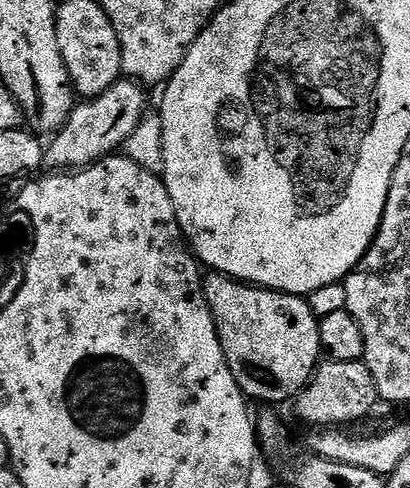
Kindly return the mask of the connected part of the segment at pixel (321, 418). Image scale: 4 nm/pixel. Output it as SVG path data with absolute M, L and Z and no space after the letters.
M325 361L318 366L317 370L313 372L313 379L308 385L306 385L301 394L297 396L295 400L295 406L297 406L297 415L305 423L310 423L313 427L321 427L320 429L333 429L338 425L345 425L341 423L357 423L360 419L365 419L373 411L373 406L379 403L379 396L377 394L377 386L375 385L375 377L371 377L371 369L367 369L367 365L364 361L356 363L355 361L343 361L342 363L336 361Z

